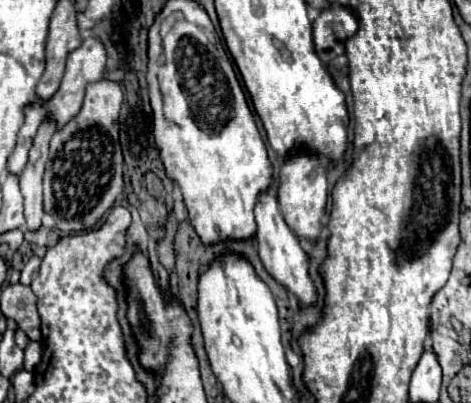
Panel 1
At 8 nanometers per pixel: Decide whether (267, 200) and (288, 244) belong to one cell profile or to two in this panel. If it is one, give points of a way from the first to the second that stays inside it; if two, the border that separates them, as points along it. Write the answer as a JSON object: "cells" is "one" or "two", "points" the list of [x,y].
{"cells":"one","points":[[272,232]]}

